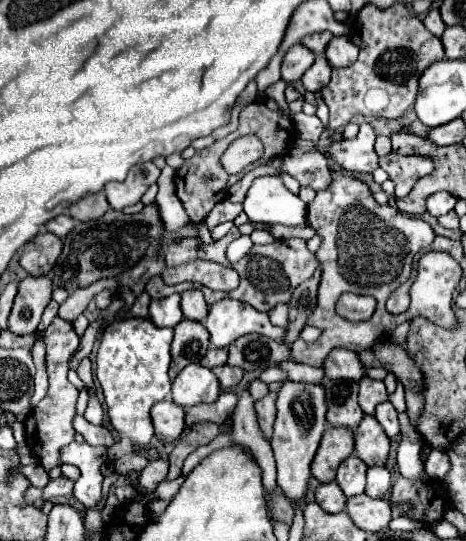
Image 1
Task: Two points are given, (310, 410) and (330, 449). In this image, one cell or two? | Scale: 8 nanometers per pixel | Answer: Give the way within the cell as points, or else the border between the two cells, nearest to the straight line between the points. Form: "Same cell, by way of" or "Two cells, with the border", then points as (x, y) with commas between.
Two cells, with the border (313, 476), (311, 474), (311, 464), (313, 464), (314, 457), (317, 456), (318, 447), (321, 445), (322, 437), (328, 425)

